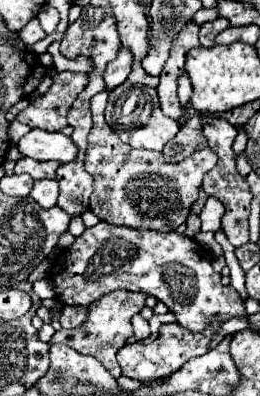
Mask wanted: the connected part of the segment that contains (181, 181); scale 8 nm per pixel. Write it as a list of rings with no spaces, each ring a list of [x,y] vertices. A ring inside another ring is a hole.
[[[99,92],[91,98],[93,128],[89,132],[89,146],[85,156],[85,168],[93,176],[91,212],[117,226],[129,226],[135,230],[173,232],[187,222],[191,206],[197,202],[205,172],[217,164],[217,154],[211,148],[195,150],[187,160],[179,164],[165,162],[161,152],[135,150],[119,140],[119,136],[107,126],[103,110],[107,104],[107,92]]]

